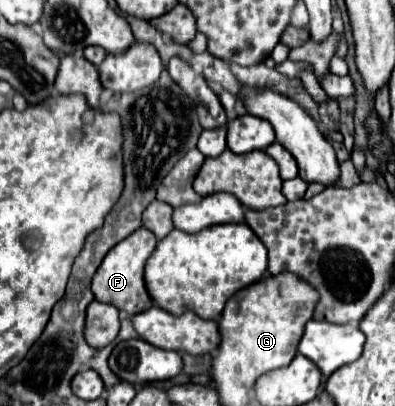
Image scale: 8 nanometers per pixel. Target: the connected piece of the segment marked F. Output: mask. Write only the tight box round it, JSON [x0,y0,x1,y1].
[91,228,157,316]

